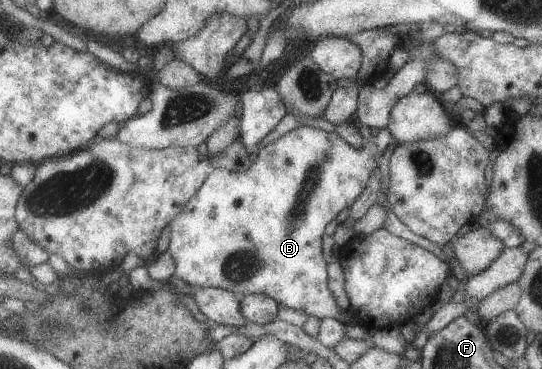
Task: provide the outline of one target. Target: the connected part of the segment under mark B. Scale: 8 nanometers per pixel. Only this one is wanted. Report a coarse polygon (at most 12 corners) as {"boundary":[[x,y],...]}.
{"boundary":[[313,126],[215,168],[171,224],[180,279],[349,324],[326,227],[392,141]]}

